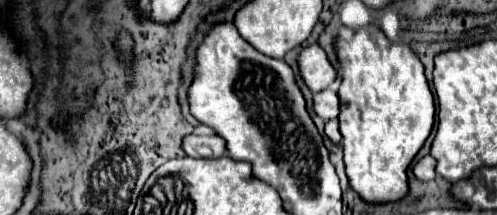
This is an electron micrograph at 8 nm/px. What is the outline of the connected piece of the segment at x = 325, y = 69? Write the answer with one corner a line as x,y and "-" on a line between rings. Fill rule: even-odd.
312,44
312,46
304,48
300,52
298,64
300,64
300,74
312,92
320,92
320,90
328,88
338,78
336,68
328,60
328,56
320,44

